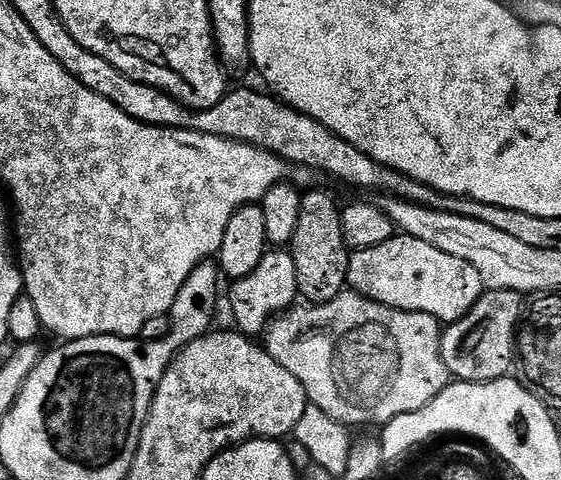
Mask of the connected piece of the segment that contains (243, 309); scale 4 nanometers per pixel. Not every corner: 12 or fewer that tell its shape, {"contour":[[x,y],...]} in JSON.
{"contour":[[272,248],[231,288],[234,328],[258,338],[299,297],[290,252]]}

